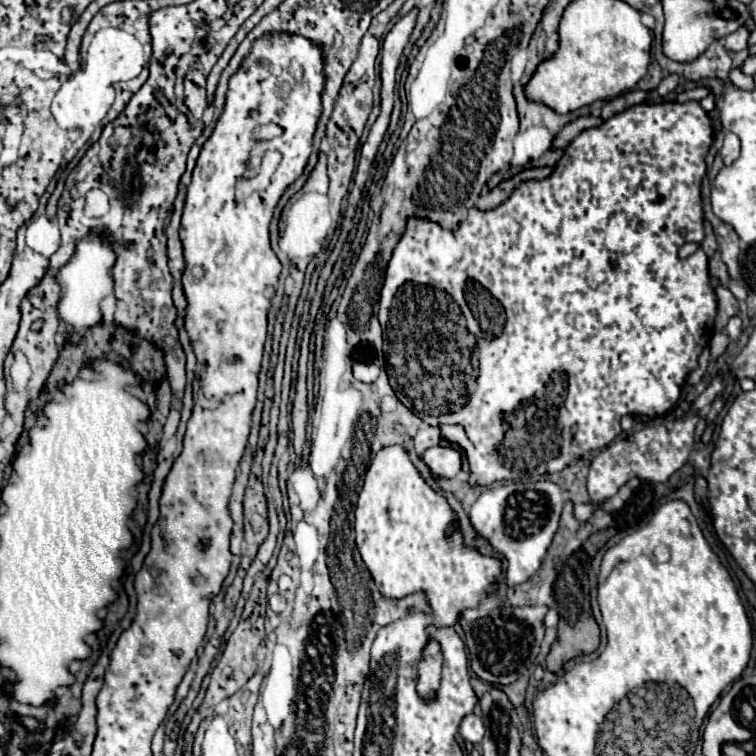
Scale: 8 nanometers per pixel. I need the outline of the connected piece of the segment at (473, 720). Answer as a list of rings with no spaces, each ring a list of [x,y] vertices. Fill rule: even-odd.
[[[474,713],[466,715],[460,723],[460,735],[468,741],[468,743],[474,743],[478,745],[482,739],[484,739],[484,725],[482,725],[482,719],[476,717]]]

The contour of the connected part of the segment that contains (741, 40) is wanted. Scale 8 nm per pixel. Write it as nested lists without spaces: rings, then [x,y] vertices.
[[[740,27],[738,31],[726,35],[722,45],[724,45],[726,51],[742,51],[742,49],[748,47],[748,37],[750,37],[750,33],[744,27]]]

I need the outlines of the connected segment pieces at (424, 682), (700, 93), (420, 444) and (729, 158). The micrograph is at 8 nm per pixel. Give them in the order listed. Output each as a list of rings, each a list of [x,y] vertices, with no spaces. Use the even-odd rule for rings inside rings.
[[[428,641],[424,647],[420,665],[418,665],[418,695],[424,701],[432,701],[436,697],[436,689],[440,687],[440,673],[442,673],[442,657],[440,657],[440,643]]]
[[[696,87],[696,89],[690,89],[690,91],[680,93],[678,95],[678,101],[680,103],[686,103],[686,101],[702,101],[706,95],[708,95],[708,89],[706,87]]]
[[[424,425],[424,427],[416,433],[416,437],[414,437],[414,445],[416,445],[418,455],[422,455],[428,447],[438,445],[440,441],[442,441],[442,435],[440,435],[438,427],[432,427],[432,425]]]
[[[726,133],[720,155],[724,159],[724,165],[732,165],[732,161],[736,161],[736,157],[740,155],[740,139],[734,133]]]

